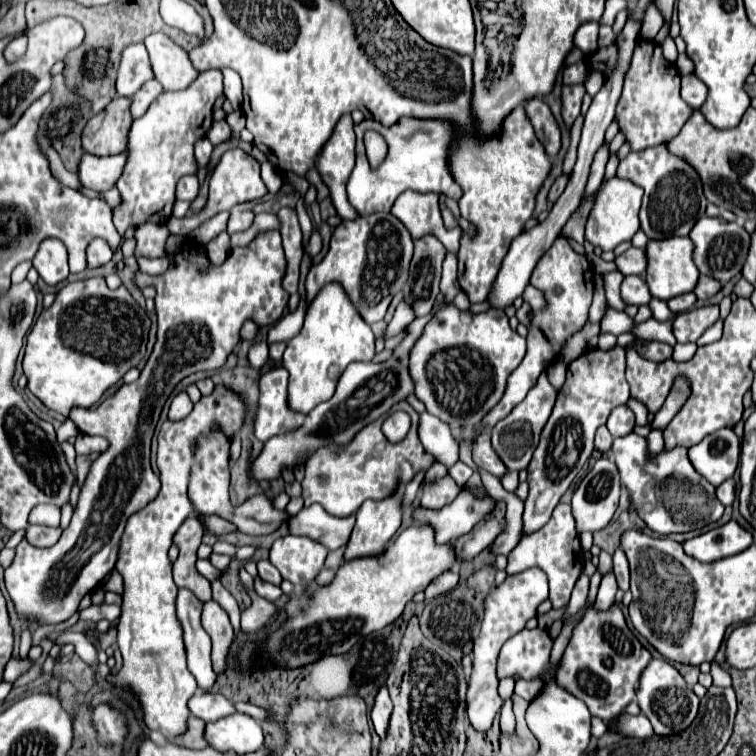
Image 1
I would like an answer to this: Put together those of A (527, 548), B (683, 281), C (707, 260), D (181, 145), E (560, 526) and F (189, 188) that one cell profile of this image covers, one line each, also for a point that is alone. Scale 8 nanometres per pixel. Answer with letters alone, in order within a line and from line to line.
A E
B
C
D
F

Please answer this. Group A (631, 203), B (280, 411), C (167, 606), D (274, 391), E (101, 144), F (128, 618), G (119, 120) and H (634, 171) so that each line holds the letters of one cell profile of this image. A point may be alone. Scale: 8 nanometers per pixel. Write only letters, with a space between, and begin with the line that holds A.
A
B D
C F
E G
H

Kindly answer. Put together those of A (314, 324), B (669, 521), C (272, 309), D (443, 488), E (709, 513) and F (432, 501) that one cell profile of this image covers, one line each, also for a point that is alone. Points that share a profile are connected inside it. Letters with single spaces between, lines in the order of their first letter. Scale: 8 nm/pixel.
A
B E
C
D F

